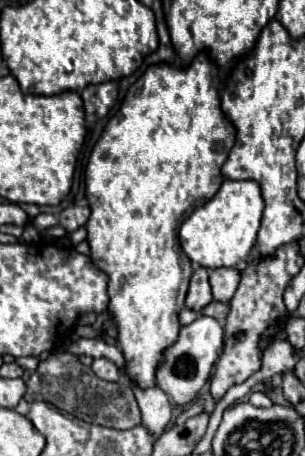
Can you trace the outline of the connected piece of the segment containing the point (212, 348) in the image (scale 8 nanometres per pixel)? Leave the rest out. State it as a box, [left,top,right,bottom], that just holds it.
[156,315,224,407]

